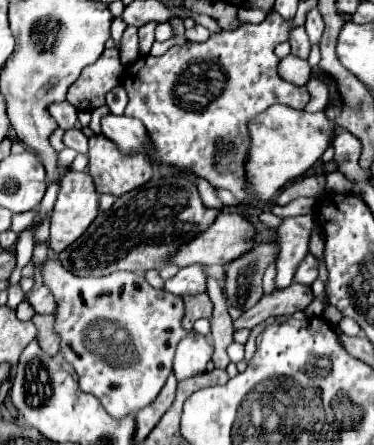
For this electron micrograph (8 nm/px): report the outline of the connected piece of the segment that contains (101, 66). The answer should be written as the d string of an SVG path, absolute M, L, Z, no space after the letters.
M106 48L102 56L82 70L82 76L68 88L68 102L76 110L92 112L104 106L104 96L108 90L122 82L122 64L116 48Z

